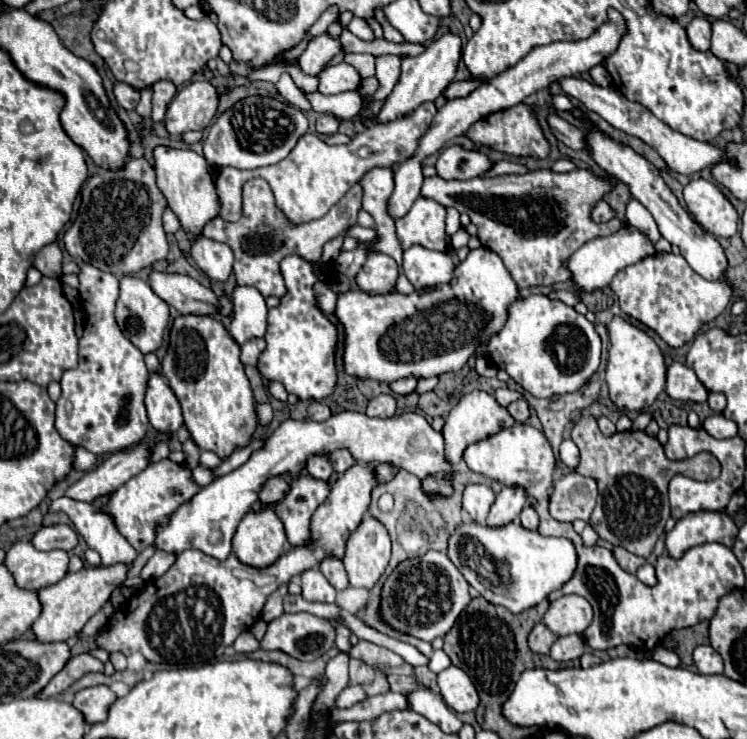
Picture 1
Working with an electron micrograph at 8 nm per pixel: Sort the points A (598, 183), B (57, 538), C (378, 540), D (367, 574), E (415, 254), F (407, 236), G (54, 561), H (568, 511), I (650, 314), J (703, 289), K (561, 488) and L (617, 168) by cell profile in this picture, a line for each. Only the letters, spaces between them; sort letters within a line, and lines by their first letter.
A
B
C D
E
F
G
H K
I J
L

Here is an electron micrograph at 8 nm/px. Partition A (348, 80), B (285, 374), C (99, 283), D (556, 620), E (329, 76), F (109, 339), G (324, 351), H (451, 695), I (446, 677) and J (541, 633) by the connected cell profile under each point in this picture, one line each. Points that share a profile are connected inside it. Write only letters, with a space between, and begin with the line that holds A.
A E
B G
C F
D
H I
J

